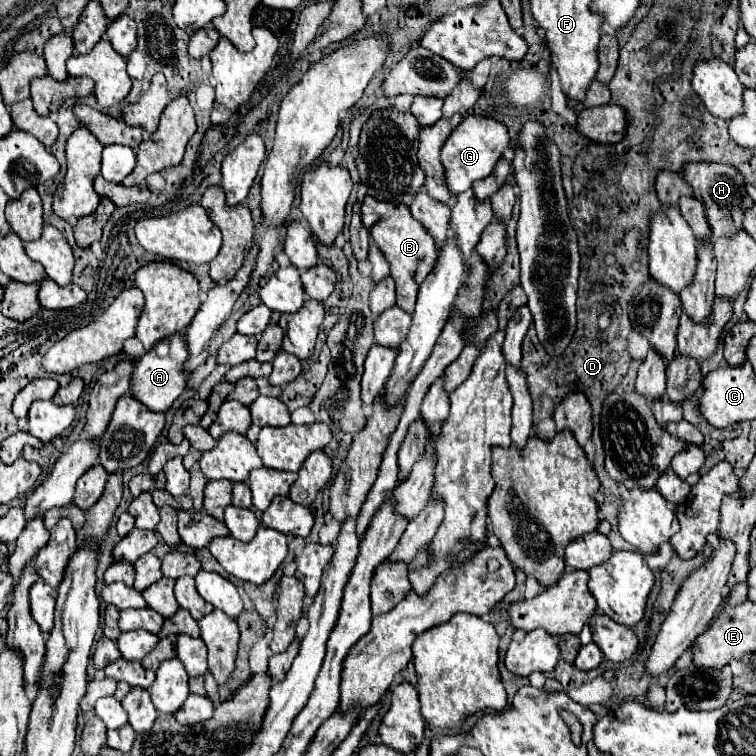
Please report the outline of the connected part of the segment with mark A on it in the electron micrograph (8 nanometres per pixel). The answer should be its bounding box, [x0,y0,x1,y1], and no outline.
[131,333,187,413]

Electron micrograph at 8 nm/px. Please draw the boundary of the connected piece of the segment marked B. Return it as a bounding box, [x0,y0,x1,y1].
[361,195,437,315]

